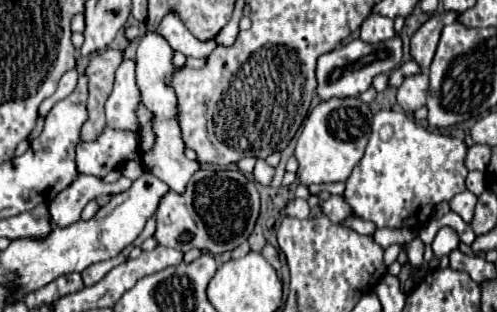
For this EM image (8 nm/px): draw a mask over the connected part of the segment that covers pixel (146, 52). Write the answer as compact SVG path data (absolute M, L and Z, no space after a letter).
M147 33L141 43L139 43L139 49L137 49L137 85L139 85L139 91L141 91L141 99L145 103L145 107L155 115L155 123L153 123L153 129L155 129L155 147L147 153L141 155L141 161L143 161L143 167L147 171L151 171L153 175L157 175L161 181L165 181L175 193L183 193L191 175L195 171L199 171L199 163L197 161L189 161L183 151L185 151L185 145L183 145L183 139L181 139L181 131L179 131L179 123L175 119L175 113L177 113L177 97L169 85L171 81L171 75L173 75L173 63L171 63L171 57L173 57L173 51L169 47L169 43L157 35L157 33Z

